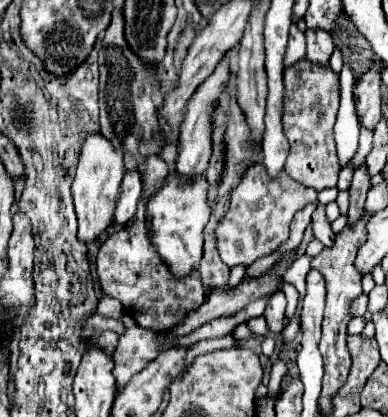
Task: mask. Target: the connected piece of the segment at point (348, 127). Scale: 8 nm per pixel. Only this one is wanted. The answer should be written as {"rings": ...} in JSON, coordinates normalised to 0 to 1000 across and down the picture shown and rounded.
{"rings":[[[887,156],[876,175],[876,266],[861,300],[866,357],[881,400],[923,362],[923,281],[907,242],[907,213],[912,213],[912,170],[902,156]]]}

